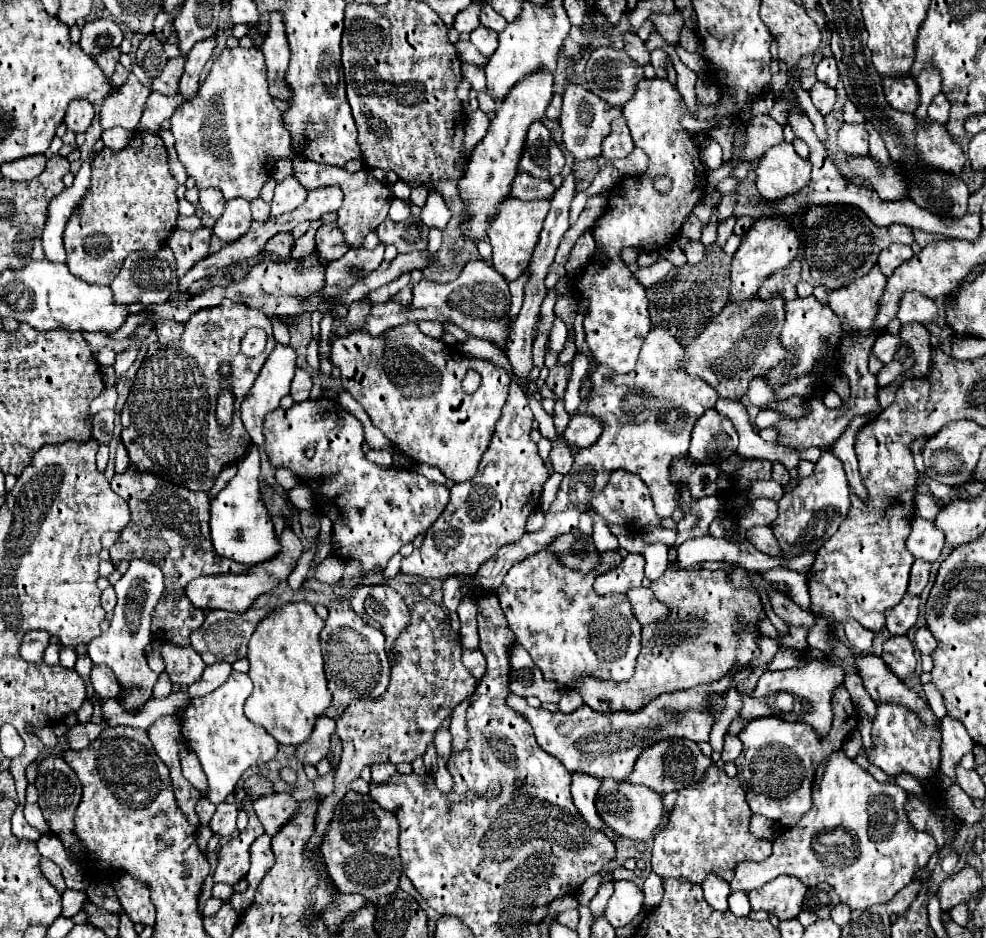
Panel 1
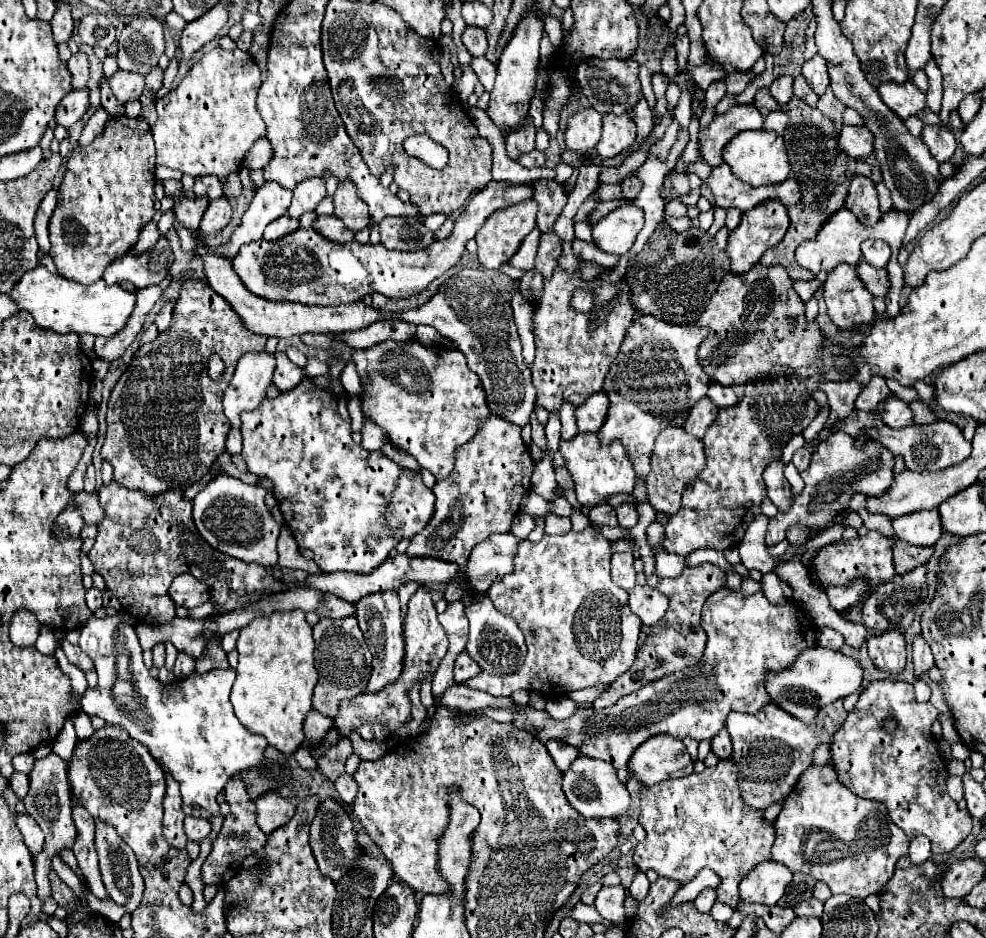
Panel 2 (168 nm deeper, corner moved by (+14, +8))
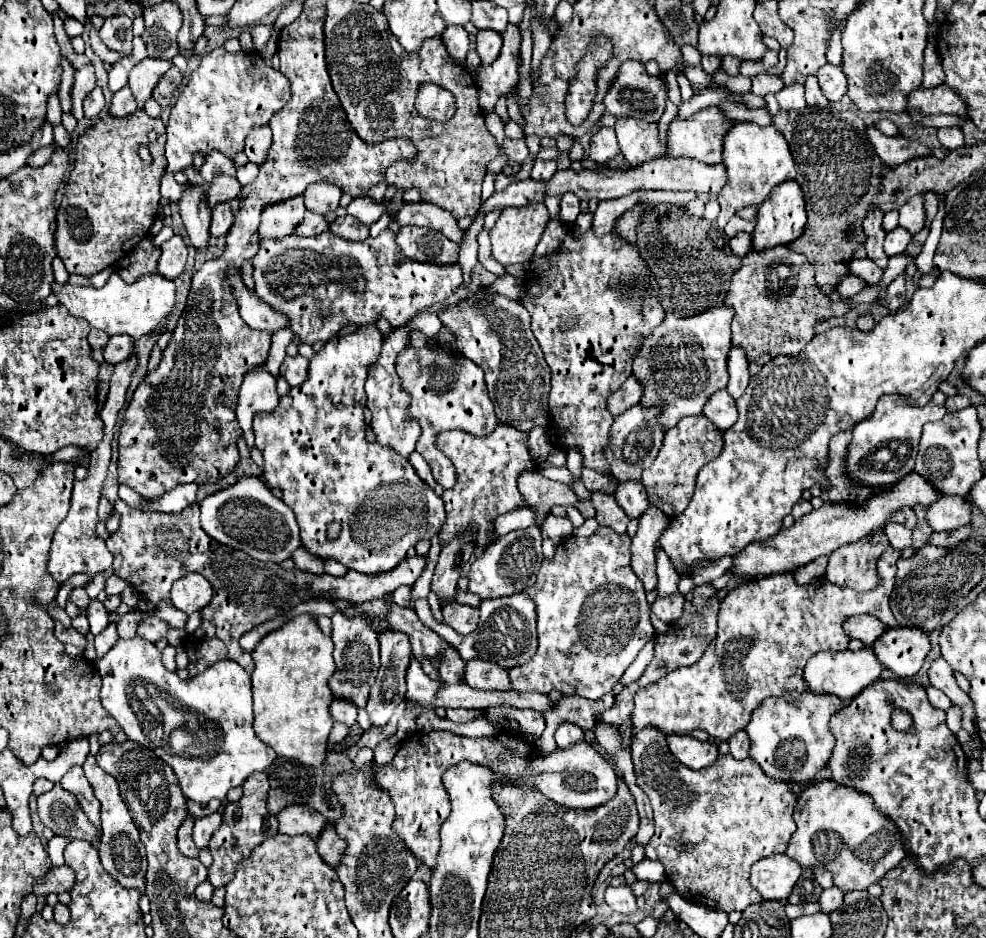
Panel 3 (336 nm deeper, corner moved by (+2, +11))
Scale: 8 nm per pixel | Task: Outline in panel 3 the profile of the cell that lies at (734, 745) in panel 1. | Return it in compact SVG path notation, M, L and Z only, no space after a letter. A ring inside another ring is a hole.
M738 732L738 736L732 736L728 740L730 744L730 754L736 758L736 760L744 760L748 758L748 748L750 748L750 738L746 736L746 732Z

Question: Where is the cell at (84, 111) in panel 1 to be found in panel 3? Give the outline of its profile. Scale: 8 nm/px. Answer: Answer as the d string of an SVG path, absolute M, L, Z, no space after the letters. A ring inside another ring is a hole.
M96 86L84 100L84 116L86 118L96 118L104 108L104 94L102 88Z

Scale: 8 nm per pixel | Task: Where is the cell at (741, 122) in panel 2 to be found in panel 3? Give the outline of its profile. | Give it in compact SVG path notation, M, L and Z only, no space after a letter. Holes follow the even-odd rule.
M716 106L704 108L686 120L674 118L670 124L670 130L668 130L668 144L670 144L668 154L670 156L688 156L688 158L700 160L704 164L720 164L722 162L724 136L726 136L726 132L730 132L730 128L734 124L736 124L736 120L726 118L724 112Z

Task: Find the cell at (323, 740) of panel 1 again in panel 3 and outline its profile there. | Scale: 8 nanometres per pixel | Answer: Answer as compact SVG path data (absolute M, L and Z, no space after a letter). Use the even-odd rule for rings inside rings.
M334 700L330 706L330 716L334 722L342 722L346 726L352 726L356 722L356 706L346 700Z

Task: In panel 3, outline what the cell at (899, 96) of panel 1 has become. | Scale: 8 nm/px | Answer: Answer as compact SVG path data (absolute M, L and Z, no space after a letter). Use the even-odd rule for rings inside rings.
M940 84L936 88L918 88L910 94L910 104L906 106L906 112L922 112L922 116L936 116L936 114L956 114L966 116L966 108L962 98L948 88L946 84Z

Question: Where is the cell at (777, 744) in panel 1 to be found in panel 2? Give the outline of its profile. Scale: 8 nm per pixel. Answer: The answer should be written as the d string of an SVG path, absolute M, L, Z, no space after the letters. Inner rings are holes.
M842 699L822 707L812 723L804 723L774 703L768 703L758 713L730 713L726 729L734 743L732 761L738 763L738 785L742 799L750 807L766 809L790 795L798 777L812 765L812 753L818 743L830 743L842 719L846 719Z

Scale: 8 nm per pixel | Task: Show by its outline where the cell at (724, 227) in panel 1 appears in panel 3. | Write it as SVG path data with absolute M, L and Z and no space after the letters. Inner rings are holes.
M734 216L728 224L726 224L726 228L724 228L724 232L726 232L726 236L728 238L732 238L734 234L738 234L738 232L752 232L754 230L754 220L750 222L750 220L742 220L742 218L738 218L738 216Z

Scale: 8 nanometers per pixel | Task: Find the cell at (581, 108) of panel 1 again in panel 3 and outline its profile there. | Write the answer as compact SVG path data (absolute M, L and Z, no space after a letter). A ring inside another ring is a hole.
M602 126L590 138L590 154L588 154L588 158L592 158L594 162L608 162L618 152L620 152L620 148L618 148L618 142L616 142L614 128Z

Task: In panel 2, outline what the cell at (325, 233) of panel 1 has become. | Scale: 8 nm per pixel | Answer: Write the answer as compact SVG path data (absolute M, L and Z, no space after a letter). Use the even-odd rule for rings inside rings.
M320 215L314 225L312 225L320 235L324 235L326 239L330 241L336 241L336 243L348 243L354 239L354 231L350 231L338 217L330 215L330 217L324 217Z

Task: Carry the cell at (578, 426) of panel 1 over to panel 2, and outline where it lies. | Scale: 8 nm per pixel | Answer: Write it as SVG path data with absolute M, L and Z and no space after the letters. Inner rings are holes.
M604 391L594 393L590 399L586 399L586 403L576 409L580 433L600 431L602 423L606 421L606 415L608 415L608 405L610 405L610 401Z

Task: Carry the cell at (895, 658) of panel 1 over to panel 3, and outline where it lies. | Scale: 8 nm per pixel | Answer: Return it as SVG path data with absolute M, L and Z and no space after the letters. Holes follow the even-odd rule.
M888 628L874 642L874 654L880 664L900 678L910 678L918 674L928 650L928 634L920 628Z

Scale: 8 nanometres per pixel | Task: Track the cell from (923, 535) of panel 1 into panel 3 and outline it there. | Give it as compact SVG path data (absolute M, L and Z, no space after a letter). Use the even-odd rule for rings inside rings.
M944 496L928 506L926 522L934 532L952 532L970 522L970 504L960 496Z

